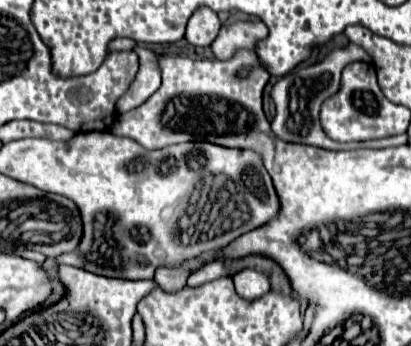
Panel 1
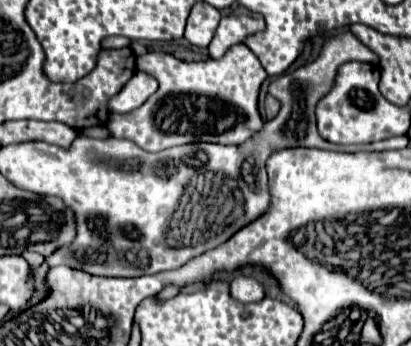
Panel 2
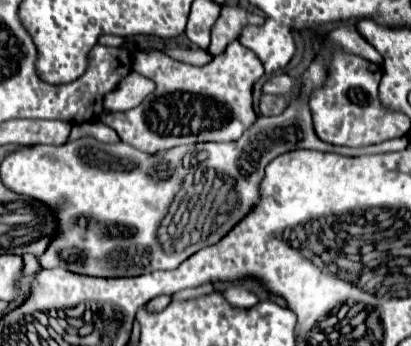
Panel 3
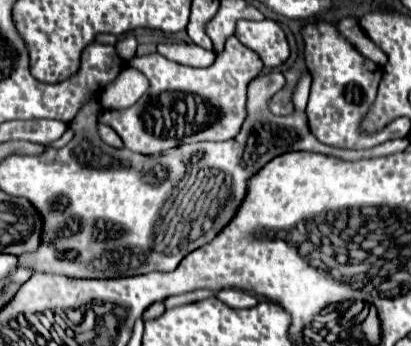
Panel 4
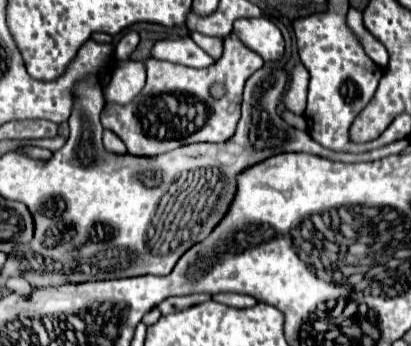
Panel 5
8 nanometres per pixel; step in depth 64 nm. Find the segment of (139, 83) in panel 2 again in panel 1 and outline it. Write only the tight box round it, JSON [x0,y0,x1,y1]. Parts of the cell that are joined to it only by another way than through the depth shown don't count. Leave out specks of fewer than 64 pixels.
[118,46,161,112]

